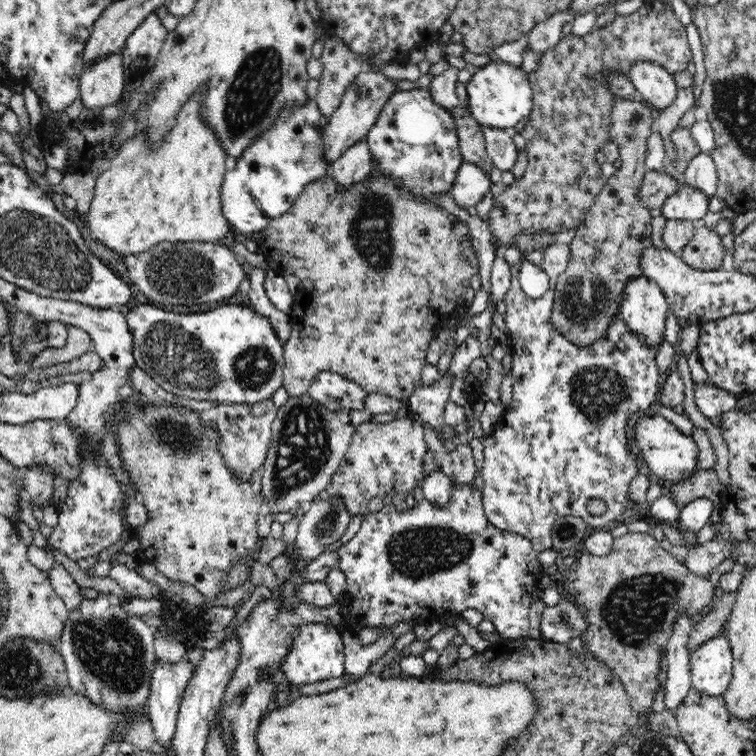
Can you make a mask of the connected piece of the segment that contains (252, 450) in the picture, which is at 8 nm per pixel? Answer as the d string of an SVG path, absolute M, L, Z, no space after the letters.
M272 399L260 400L254 404L220 404L217 407L217 429L221 430L220 453L224 457L228 468L235 472L236 476L248 480L262 464L265 463L267 451L270 447L272 423L277 415L277 407Z

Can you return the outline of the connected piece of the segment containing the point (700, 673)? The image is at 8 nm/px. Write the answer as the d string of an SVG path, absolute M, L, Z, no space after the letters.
M724 631L696 647L691 653L690 667L693 689L721 697L733 676L733 653Z

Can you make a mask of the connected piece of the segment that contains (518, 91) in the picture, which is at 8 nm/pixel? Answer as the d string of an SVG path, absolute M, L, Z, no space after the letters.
M493 59L473 70L466 82L466 102L468 113L482 127L492 127L511 131L518 122L525 120L533 109L533 90L527 73L502 60Z

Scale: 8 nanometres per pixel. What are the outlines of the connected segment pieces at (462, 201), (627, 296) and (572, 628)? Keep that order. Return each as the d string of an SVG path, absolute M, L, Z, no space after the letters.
M462 162L450 188L450 197L459 210L467 211L478 204L486 192L491 191L489 175L470 162Z
M646 275L634 276L626 282L624 290L622 290L621 306L618 317L626 323L626 326L634 334L643 336L646 344L650 346L658 346L663 341L664 323L669 312L669 305L663 290Z
M567 597L556 606L546 607L540 625L541 637L564 644L586 632L584 614Z

